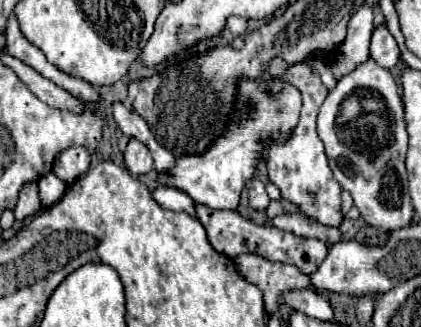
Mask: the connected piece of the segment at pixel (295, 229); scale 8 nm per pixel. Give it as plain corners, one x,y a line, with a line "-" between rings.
302,213
280,215
280,217
274,217
274,219
266,221
266,225
276,227
276,229
286,231
286,233
294,233
298,237
316,237
316,239
324,239
324,241
330,241
330,243
340,241
340,231
338,229
324,227
324,225
304,217

